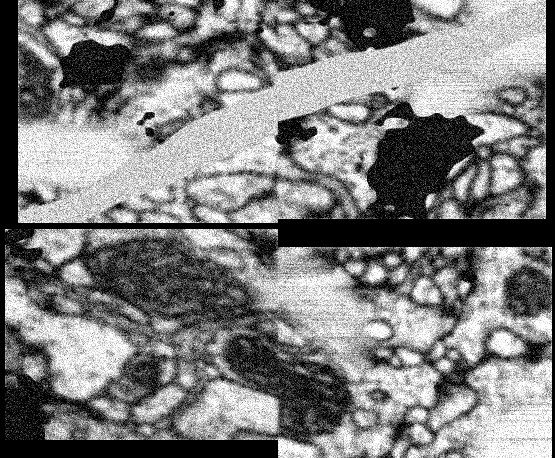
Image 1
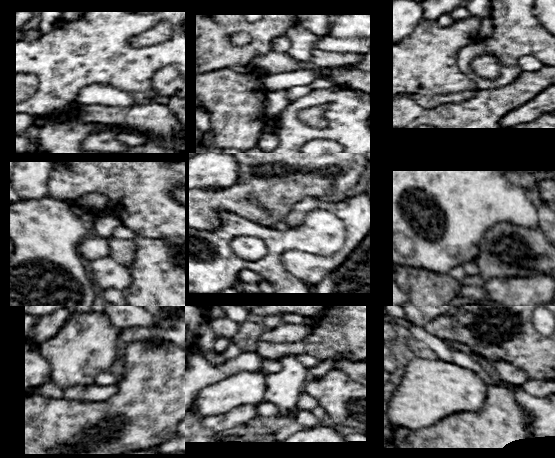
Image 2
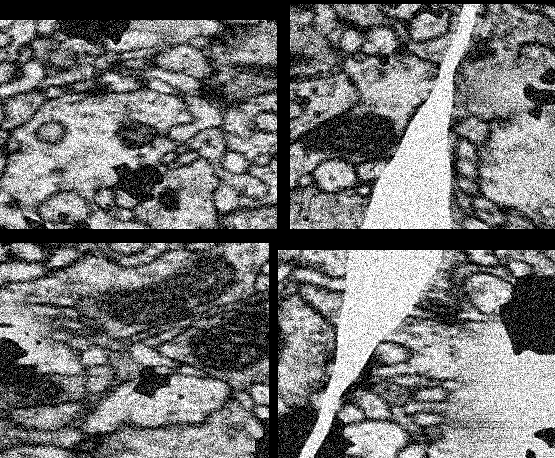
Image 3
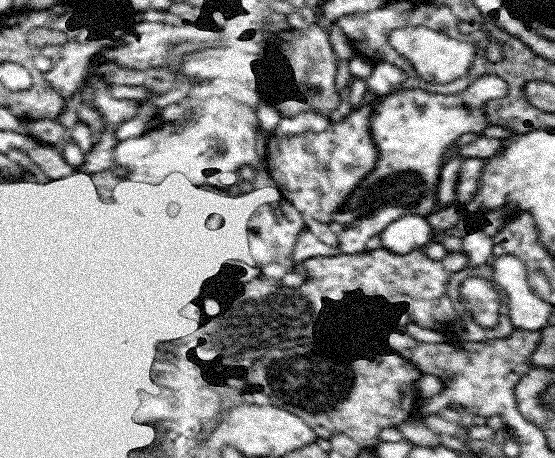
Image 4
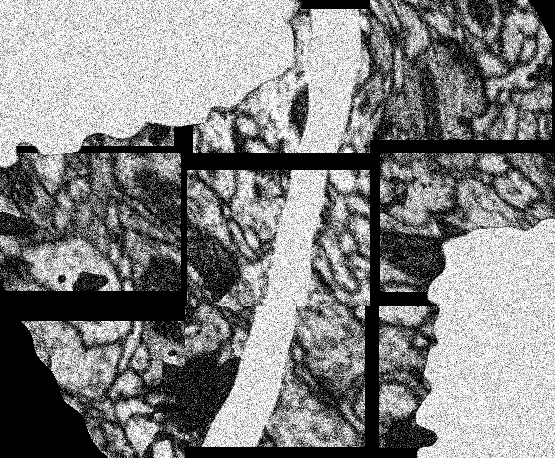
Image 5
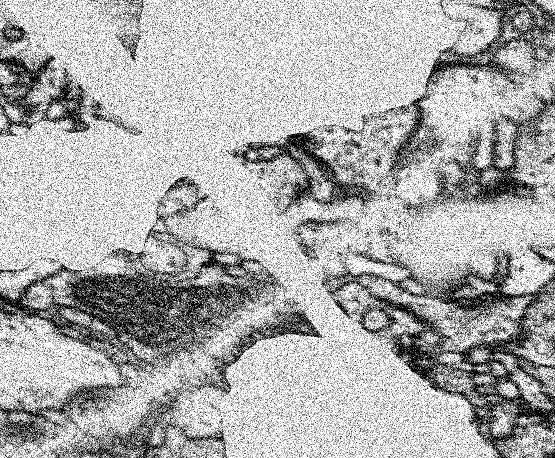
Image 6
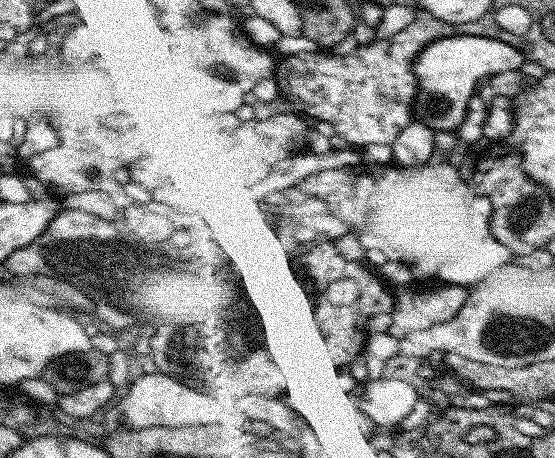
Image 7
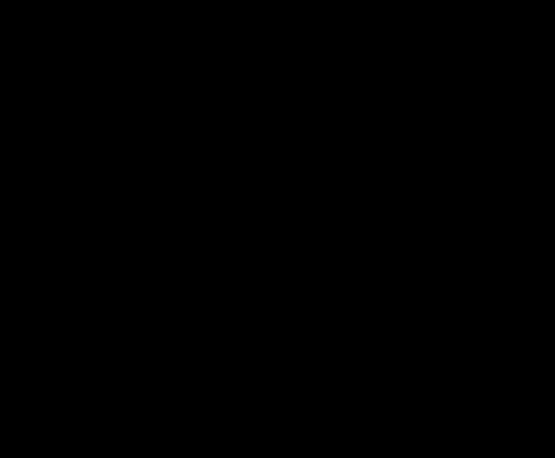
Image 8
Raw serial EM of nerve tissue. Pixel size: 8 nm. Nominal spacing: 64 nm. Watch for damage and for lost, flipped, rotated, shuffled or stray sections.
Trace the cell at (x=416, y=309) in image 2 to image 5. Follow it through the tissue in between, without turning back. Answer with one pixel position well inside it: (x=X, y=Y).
(x=135, y=222)

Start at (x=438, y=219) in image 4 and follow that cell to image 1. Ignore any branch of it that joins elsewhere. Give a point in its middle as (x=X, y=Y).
(x=450, y=212)

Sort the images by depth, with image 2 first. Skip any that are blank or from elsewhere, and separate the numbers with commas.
2, 5, 3, 4, 6, 7, 1

